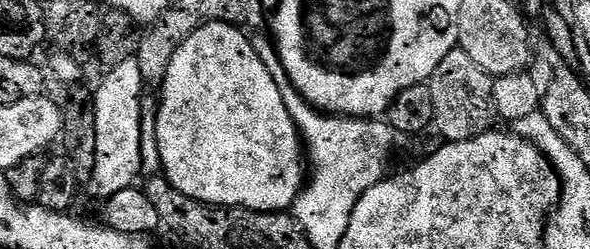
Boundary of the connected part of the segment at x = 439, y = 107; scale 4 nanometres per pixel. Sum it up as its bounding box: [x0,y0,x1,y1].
[430,48,497,142]

